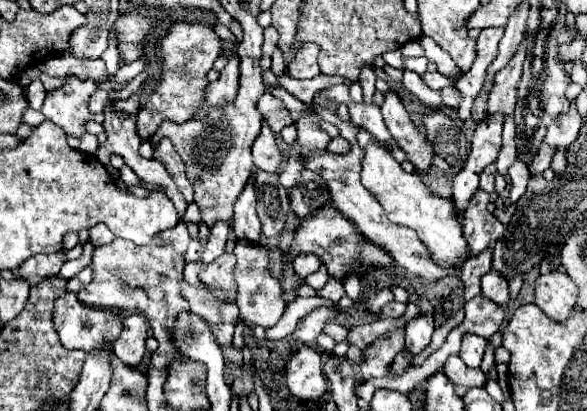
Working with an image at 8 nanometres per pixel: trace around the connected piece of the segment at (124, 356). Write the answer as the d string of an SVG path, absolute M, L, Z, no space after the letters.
M141 315L123 317L123 331L119 339L113 343L115 355L127 367L139 367L145 355L145 341L147 341L147 321Z

